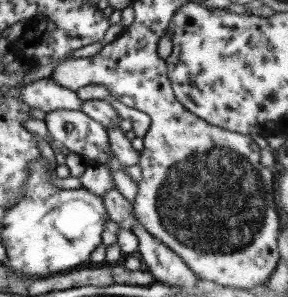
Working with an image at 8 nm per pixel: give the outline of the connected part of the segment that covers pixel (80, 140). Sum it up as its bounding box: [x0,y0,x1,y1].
[44,109,113,165]

